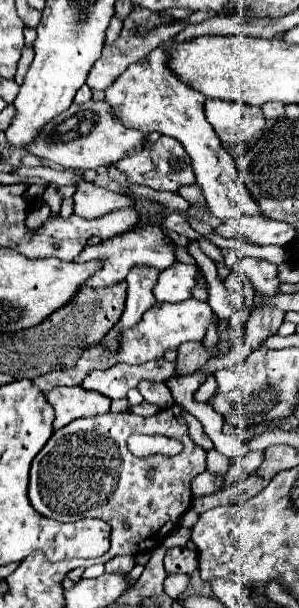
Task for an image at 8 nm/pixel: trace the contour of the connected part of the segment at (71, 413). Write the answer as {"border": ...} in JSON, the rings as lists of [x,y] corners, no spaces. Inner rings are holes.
{"border":[[[82,385],[78,387],[56,387],[46,393],[50,405],[56,411],[54,429],[68,425],[80,417],[94,417],[110,411],[110,399],[106,395],[98,395],[98,391],[86,391]]]}

